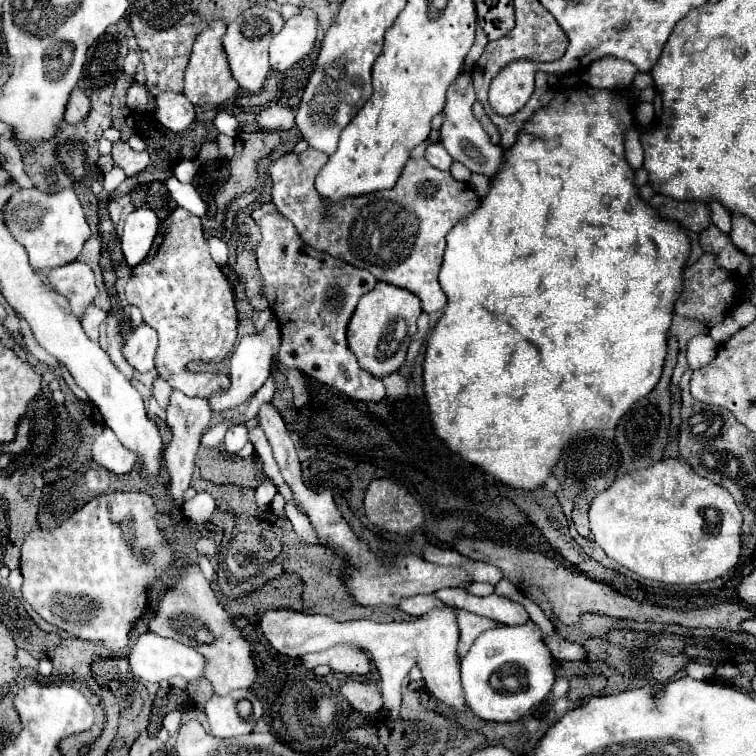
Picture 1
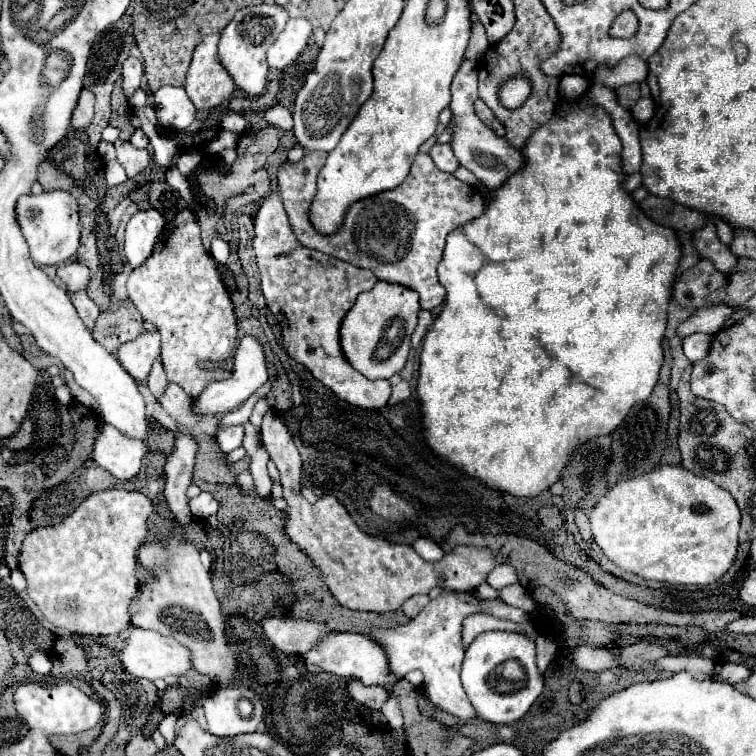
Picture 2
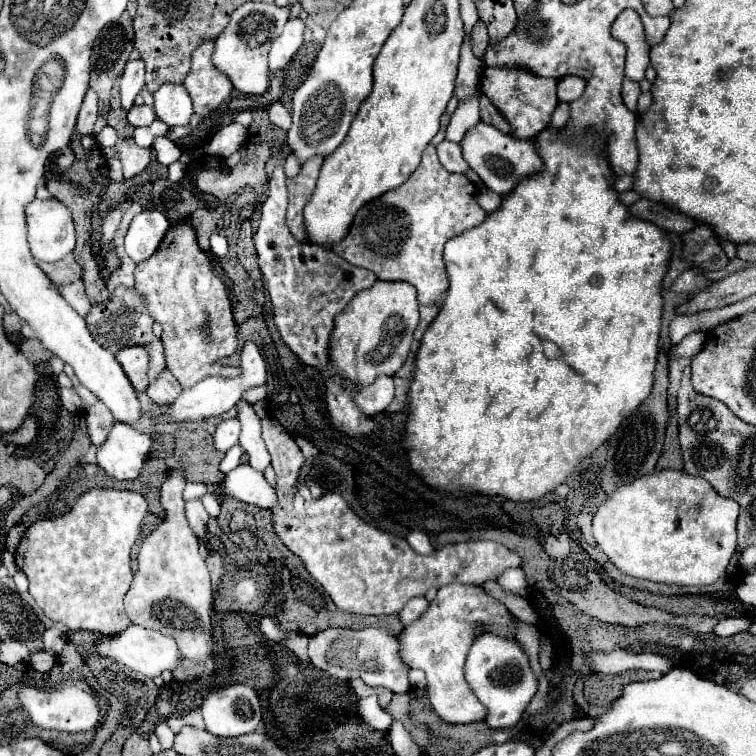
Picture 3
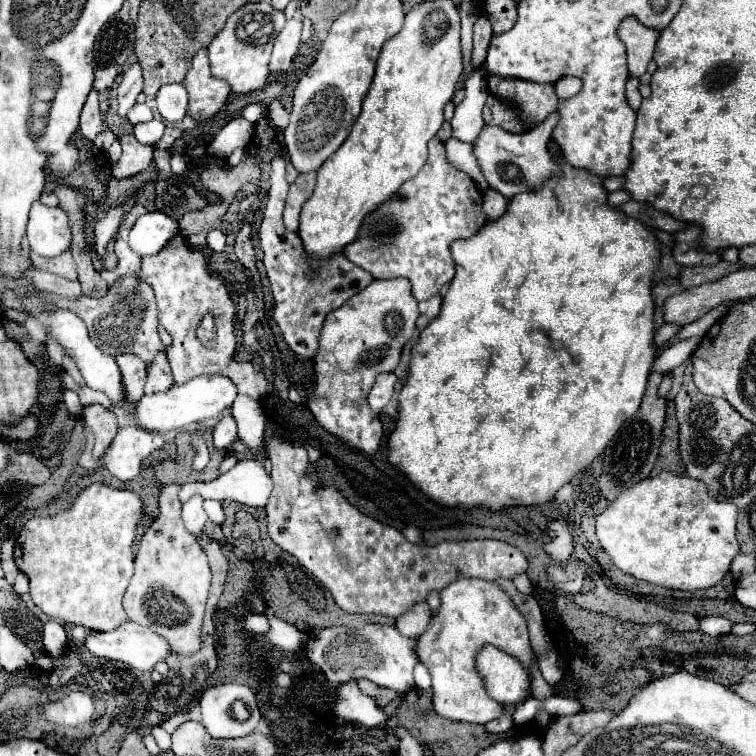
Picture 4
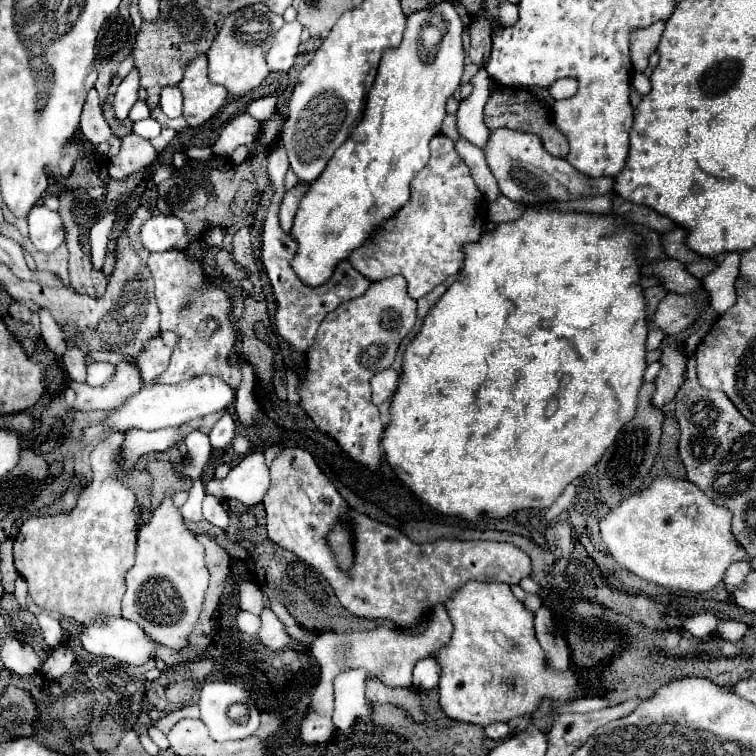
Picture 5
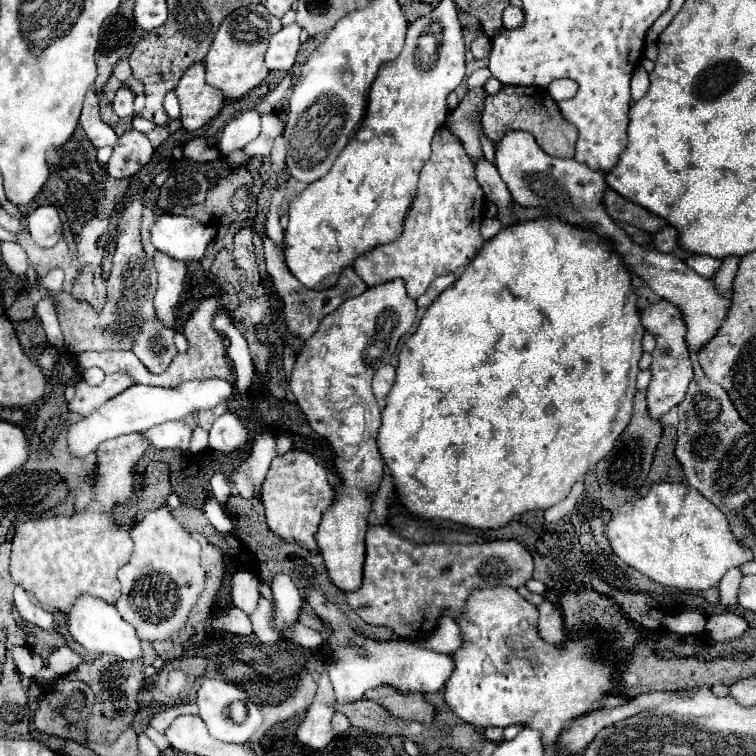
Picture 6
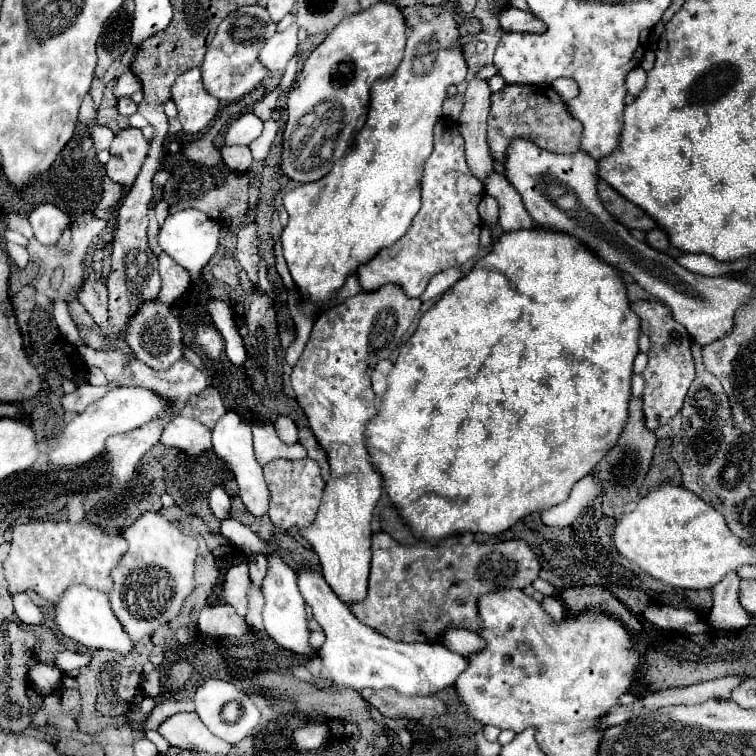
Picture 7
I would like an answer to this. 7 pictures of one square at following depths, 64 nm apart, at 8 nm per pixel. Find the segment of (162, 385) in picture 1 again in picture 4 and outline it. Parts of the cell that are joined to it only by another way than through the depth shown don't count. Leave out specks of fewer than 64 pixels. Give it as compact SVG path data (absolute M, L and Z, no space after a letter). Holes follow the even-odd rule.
M138 278L116 280L104 298L80 296L76 302L72 302L56 294L46 294L46 296L54 304L60 304L60 308L68 308L76 312L84 320L94 344L102 352L108 352L110 356L136 352L140 358L146 358L146 362L150 362L164 348L156 332L158 318L156 318L156 302L154 302L152 290L146 284L140 284Z

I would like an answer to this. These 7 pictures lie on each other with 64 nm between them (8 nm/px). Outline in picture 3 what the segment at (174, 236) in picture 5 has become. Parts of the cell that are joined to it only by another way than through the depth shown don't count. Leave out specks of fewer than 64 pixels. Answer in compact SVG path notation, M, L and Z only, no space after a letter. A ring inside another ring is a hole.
M144 210L134 216L128 232L126 232L126 254L136 262L144 262L154 254L160 240L164 238L170 222L158 210Z

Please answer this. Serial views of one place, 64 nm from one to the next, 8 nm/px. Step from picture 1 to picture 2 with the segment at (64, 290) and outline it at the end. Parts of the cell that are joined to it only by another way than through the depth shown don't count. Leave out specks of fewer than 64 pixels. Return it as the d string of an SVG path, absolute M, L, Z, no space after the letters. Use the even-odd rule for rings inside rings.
M80 262L58 266L56 276L62 280L68 294L86 292L90 286L90 270L88 270L88 266L80 264Z

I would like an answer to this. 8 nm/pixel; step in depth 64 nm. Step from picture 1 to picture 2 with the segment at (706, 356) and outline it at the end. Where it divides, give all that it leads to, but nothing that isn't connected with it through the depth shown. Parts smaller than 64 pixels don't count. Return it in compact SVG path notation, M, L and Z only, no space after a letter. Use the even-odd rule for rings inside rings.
M690 334L684 338L684 354L692 364L704 360L710 352L710 346L712 346L710 334Z

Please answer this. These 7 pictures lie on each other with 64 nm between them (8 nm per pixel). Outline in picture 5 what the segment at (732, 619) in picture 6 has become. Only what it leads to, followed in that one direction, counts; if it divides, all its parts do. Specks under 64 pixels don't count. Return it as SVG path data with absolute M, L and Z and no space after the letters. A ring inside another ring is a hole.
M722 620L722 624L718 626L718 630L714 632L714 636L724 638L724 640L740 640L744 634L748 632L748 626L744 622L734 622L734 620Z

